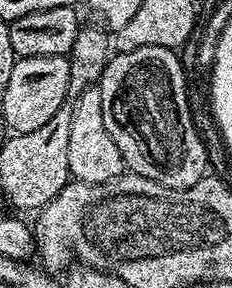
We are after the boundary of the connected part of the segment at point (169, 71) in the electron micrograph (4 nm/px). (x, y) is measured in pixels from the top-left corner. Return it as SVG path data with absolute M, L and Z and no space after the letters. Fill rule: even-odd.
M169 47L112 54L97 84L113 145L134 174L166 187L192 187L208 174L207 151L191 120L182 58Z

